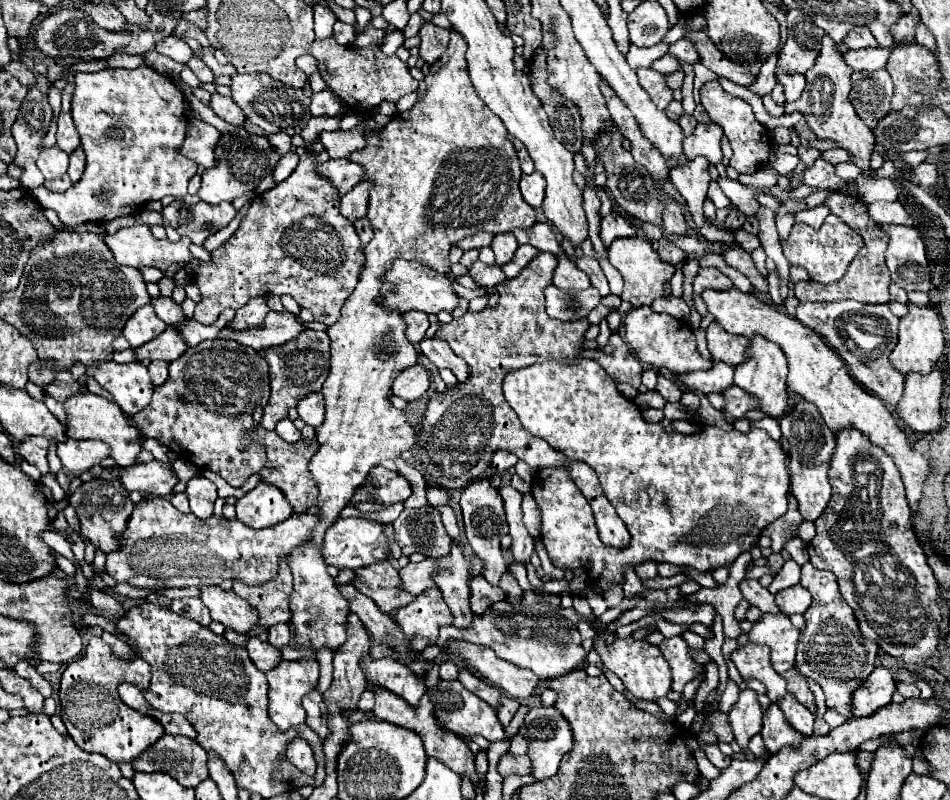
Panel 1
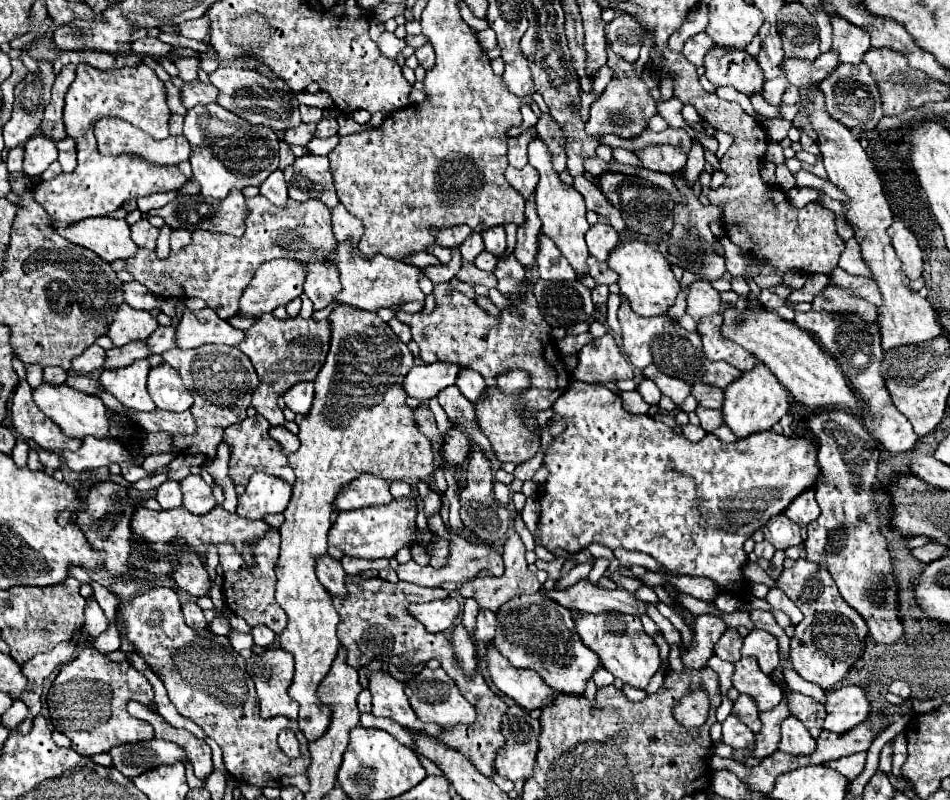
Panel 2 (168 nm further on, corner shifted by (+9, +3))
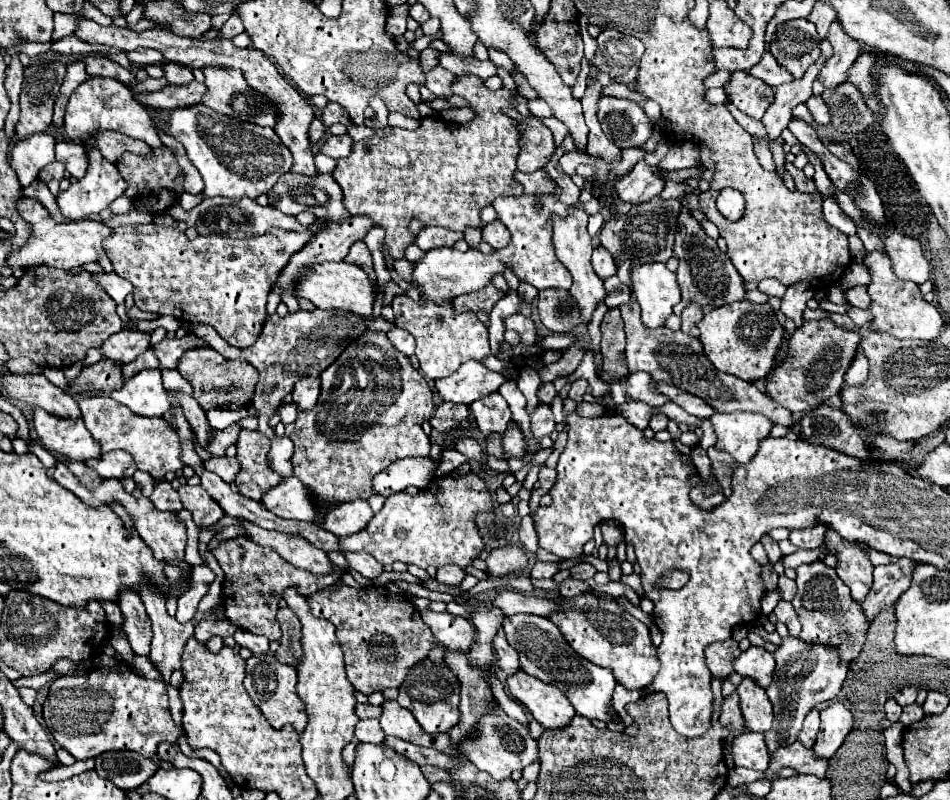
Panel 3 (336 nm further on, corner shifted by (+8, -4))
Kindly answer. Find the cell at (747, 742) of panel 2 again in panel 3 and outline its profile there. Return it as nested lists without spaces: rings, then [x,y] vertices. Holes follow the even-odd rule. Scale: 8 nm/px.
[[[746,732],[734,738],[732,756],[736,766],[744,766],[750,770],[766,770],[770,756],[764,744],[764,736],[756,732]]]

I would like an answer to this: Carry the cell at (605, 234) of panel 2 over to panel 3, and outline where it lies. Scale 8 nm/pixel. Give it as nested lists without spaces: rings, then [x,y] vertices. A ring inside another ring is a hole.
[[[596,246],[596,248],[594,248],[592,266],[594,266],[594,272],[596,272],[600,278],[608,278],[608,276],[616,274],[614,256],[612,256],[604,246]]]

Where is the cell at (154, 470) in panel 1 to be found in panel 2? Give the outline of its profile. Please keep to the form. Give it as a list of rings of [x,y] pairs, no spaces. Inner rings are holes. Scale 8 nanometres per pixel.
[[[181,455],[181,457],[175,457],[171,463],[169,463],[169,479],[175,479],[175,481],[181,481],[189,475],[189,469],[193,465],[203,465],[207,461],[207,457],[201,457],[201,455]]]

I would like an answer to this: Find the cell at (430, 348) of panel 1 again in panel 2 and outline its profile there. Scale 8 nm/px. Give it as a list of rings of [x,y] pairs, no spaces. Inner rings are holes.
[[[461,367],[461,373],[459,373],[455,385],[457,385],[457,389],[459,389],[471,403],[477,403],[477,401],[483,399],[485,393],[487,393],[487,383],[485,383],[485,379],[483,379],[477,371],[473,371],[473,369]]]

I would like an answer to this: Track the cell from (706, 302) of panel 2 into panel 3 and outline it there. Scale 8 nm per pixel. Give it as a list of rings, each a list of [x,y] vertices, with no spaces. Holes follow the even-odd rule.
[[[690,302],[690,306],[684,308],[682,312],[682,332],[690,334],[690,336],[698,336],[698,328],[696,328],[696,322],[702,320],[704,312],[702,312],[702,306],[700,304],[694,304]]]

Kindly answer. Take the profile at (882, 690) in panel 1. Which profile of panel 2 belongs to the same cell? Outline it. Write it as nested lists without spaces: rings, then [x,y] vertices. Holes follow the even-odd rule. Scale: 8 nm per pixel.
[[[845,685],[827,693],[825,711],[827,717],[823,729],[843,735],[867,719],[869,701],[861,687]]]

